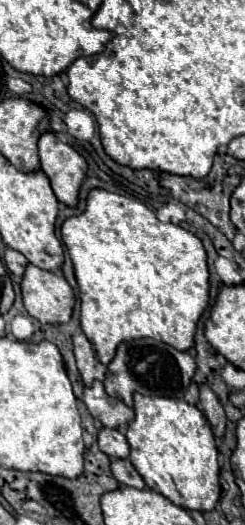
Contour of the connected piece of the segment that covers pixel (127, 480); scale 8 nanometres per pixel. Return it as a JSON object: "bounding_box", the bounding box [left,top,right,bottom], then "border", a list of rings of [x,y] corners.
{"bounding_box":[112,459,146,489],"border":[[[114,459],[112,461],[112,475],[118,479],[118,483],[134,489],[144,489],[146,483],[140,477],[140,473],[134,469],[134,465],[128,459]]]}

